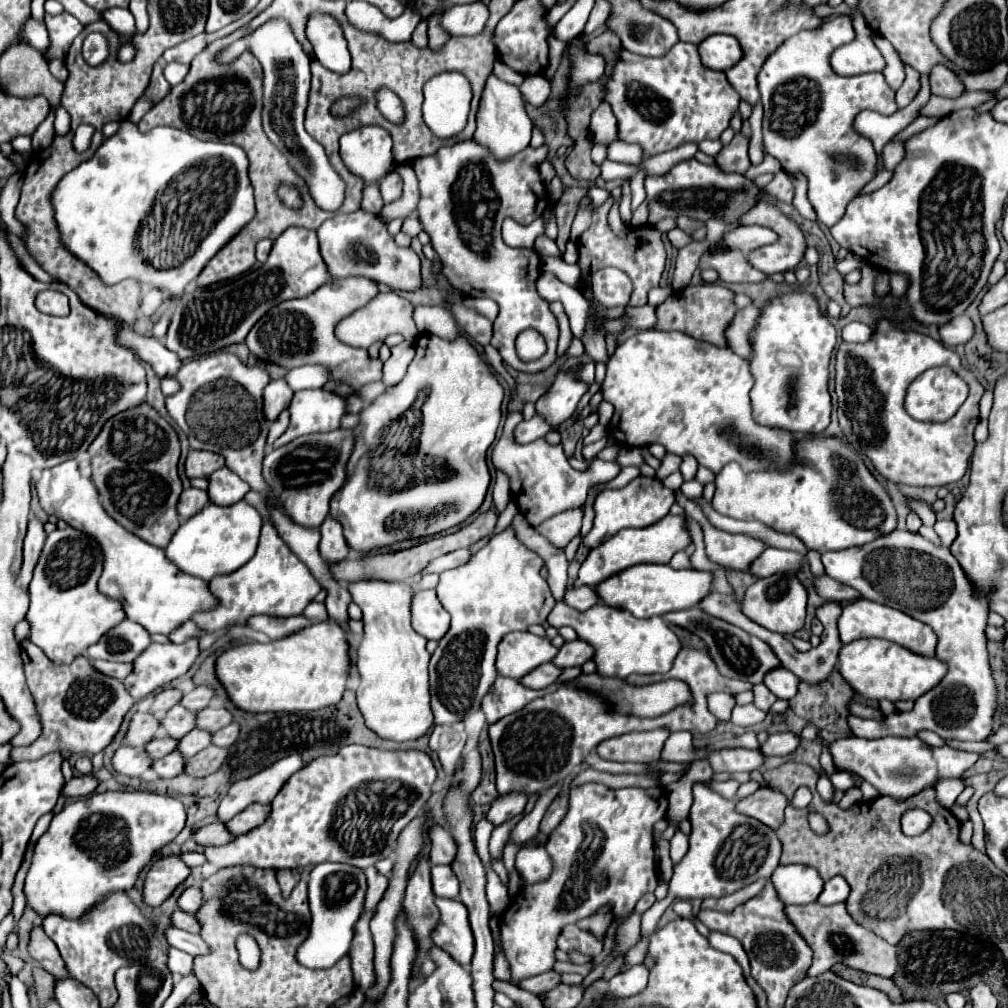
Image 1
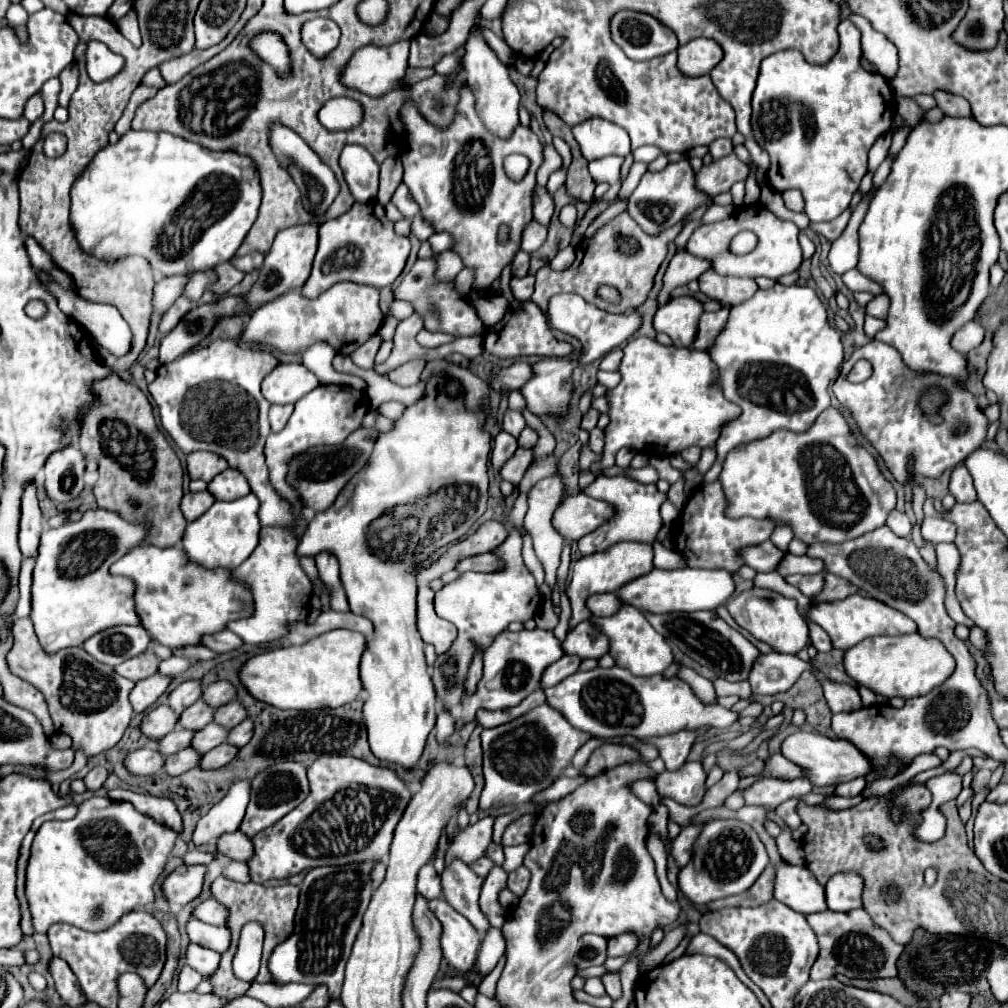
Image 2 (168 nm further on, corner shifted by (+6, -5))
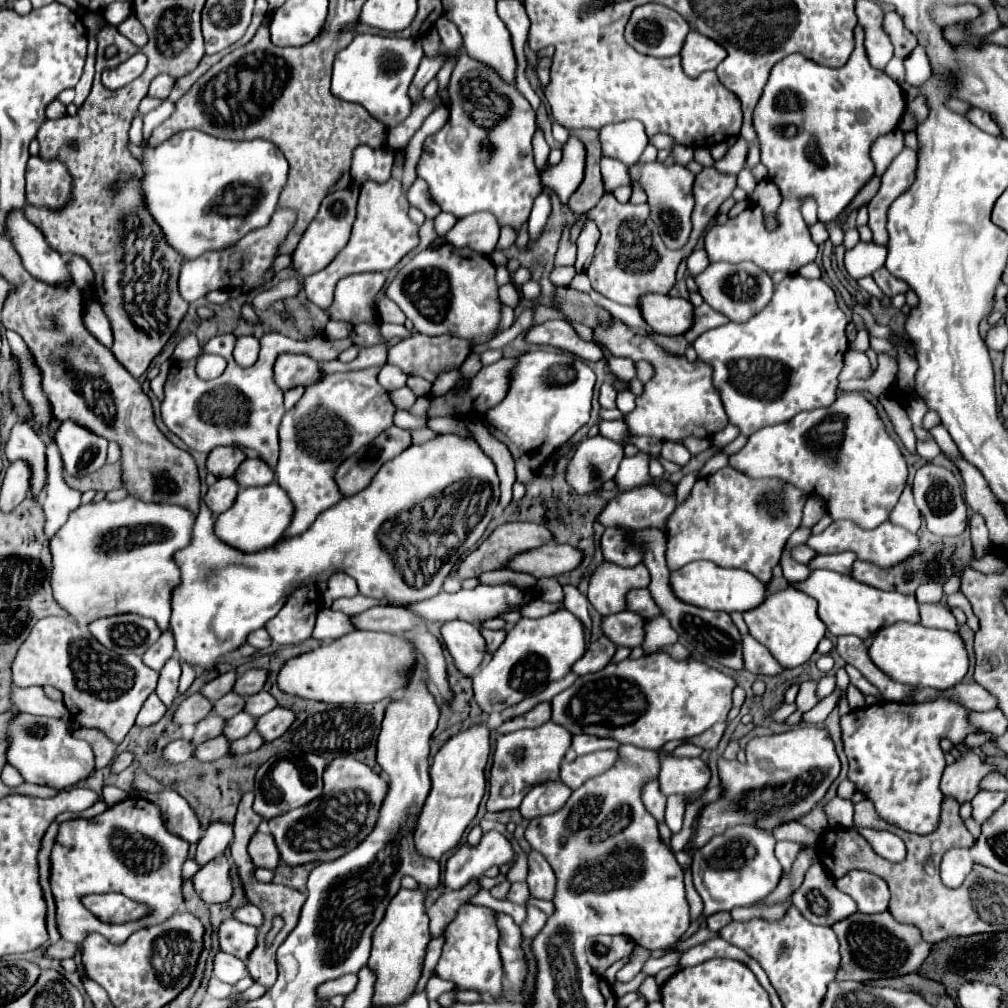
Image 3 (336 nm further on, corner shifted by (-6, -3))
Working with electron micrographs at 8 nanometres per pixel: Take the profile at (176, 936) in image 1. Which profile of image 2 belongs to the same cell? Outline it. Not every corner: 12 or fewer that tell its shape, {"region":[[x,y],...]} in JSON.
{"region":[[197,944],[187,946],[185,960],[203,976],[219,966],[219,952]]}

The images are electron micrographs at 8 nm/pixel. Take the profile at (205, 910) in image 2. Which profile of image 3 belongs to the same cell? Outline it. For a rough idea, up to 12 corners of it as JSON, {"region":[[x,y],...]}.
{"region":[[253,904],[237,908],[239,922],[263,924],[263,912]]}

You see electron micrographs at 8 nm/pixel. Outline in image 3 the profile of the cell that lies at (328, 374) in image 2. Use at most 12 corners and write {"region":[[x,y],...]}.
{"region":[[329,320],[325,334],[329,340],[347,338],[351,322]]}

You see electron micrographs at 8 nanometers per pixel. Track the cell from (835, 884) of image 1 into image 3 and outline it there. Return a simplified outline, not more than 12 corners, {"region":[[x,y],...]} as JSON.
{"region":[[853,870],[833,884],[863,914],[889,908],[889,888],[875,874]]}

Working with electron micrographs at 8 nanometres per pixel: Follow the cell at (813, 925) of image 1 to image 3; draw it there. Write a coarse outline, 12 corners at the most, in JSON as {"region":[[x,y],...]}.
{"region":[[889,912],[833,926],[837,980],[917,972],[931,952],[919,928]]}

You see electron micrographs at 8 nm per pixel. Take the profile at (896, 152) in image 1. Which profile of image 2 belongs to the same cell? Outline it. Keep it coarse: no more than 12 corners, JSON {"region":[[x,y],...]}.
{"region":[[871,188],[855,206],[843,234],[829,252],[831,270],[857,266],[857,228],[873,198]]}

